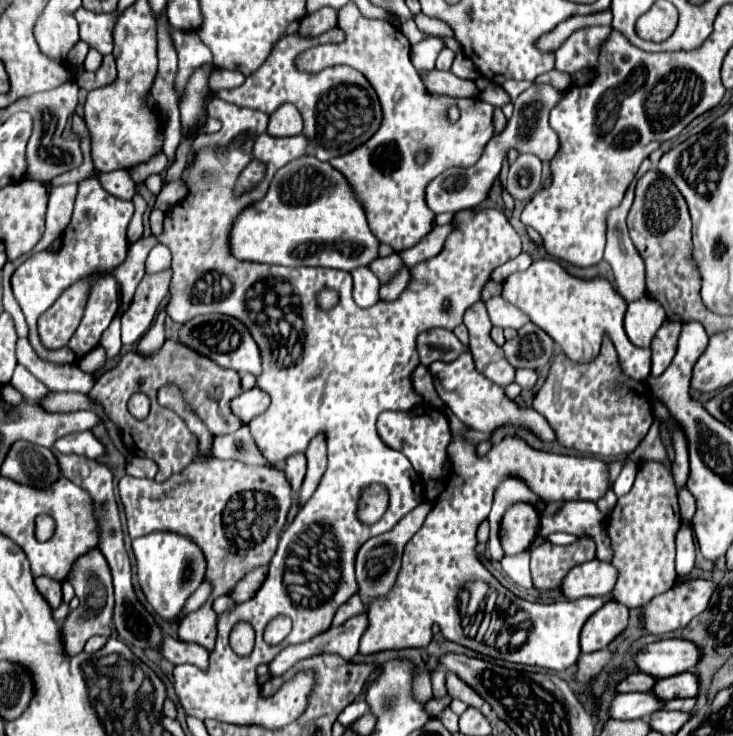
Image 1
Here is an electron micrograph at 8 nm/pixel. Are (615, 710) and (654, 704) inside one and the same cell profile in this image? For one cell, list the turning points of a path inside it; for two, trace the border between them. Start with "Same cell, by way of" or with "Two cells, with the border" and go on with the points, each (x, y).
Same cell, by way of (629, 708)

